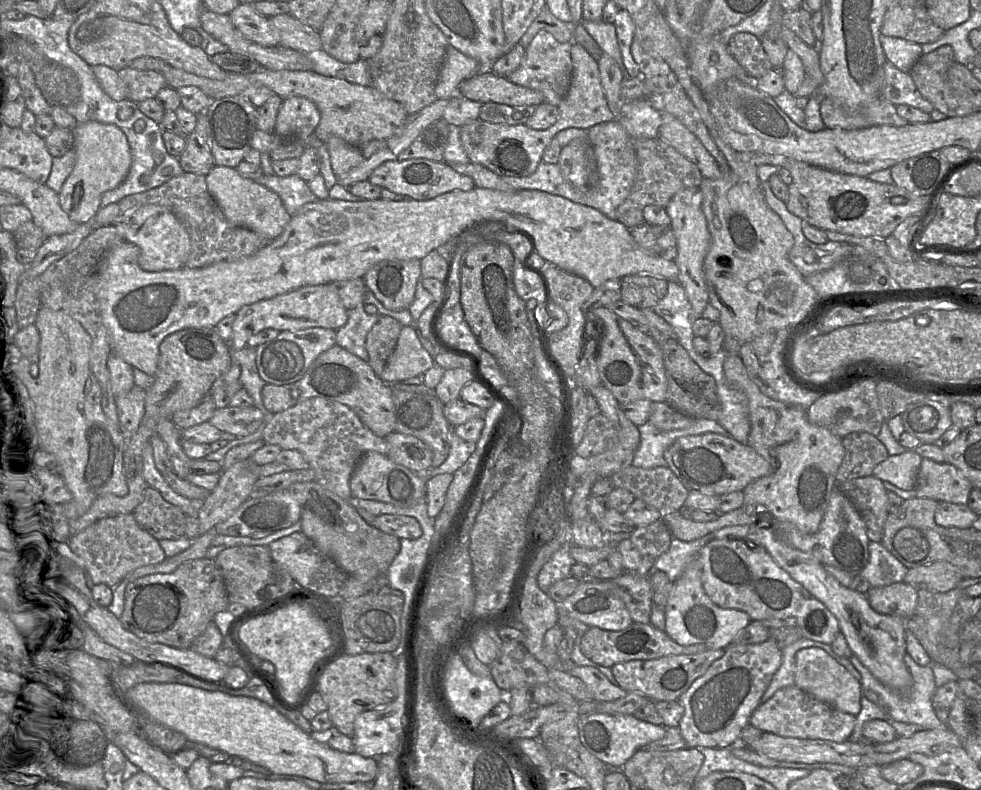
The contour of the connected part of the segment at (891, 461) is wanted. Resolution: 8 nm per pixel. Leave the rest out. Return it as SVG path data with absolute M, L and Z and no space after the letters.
M914 451L890 455L886 460L875 466L873 475L903 490L912 490L916 485L921 461L921 455Z

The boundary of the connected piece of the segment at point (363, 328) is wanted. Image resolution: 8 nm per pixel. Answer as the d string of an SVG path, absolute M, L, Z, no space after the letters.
M359 304L348 310L346 324L336 330L336 344L368 362L369 355L365 346L366 337L382 315L379 313L369 315L364 312L363 306L364 304Z

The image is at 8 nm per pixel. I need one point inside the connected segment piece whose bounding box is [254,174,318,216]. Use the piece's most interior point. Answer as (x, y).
(294, 192)

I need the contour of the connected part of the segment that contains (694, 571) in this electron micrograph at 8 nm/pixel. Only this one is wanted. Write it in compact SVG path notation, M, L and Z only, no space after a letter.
M696 555L673 583L665 607L665 632L672 640L683 646L704 644L707 650L726 649L752 619L744 611L725 609L716 605L706 594L701 576L702 563L699 555Z

